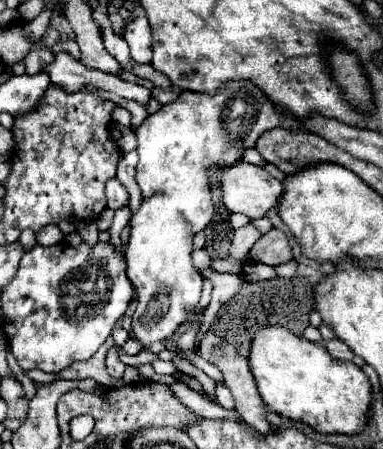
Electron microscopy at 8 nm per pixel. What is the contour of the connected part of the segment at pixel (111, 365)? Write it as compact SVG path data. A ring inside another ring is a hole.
M114 344L106 354L106 372L112 378L122 378L122 372L124 372L124 362L118 358L118 350L120 348Z

